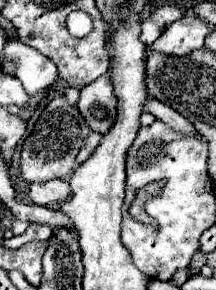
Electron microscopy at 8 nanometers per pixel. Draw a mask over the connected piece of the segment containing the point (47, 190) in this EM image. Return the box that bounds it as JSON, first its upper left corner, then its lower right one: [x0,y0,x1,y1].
[29,179,71,205]

